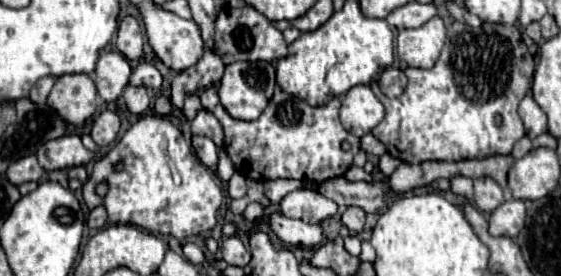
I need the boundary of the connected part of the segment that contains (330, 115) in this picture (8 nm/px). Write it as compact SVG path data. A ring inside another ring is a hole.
M207 88L201 94L201 102L203 108L215 114L221 122L225 130L225 148L237 172L253 180L297 178L317 184L319 180L327 180L331 176L343 176L349 170L355 152L359 150L359 140L355 146L355 138L339 122L339 98L313 108L307 102L277 88L265 112L253 122L231 118L219 102L217 88ZM343 140L353 140L353 148L349 152L341 150Z

